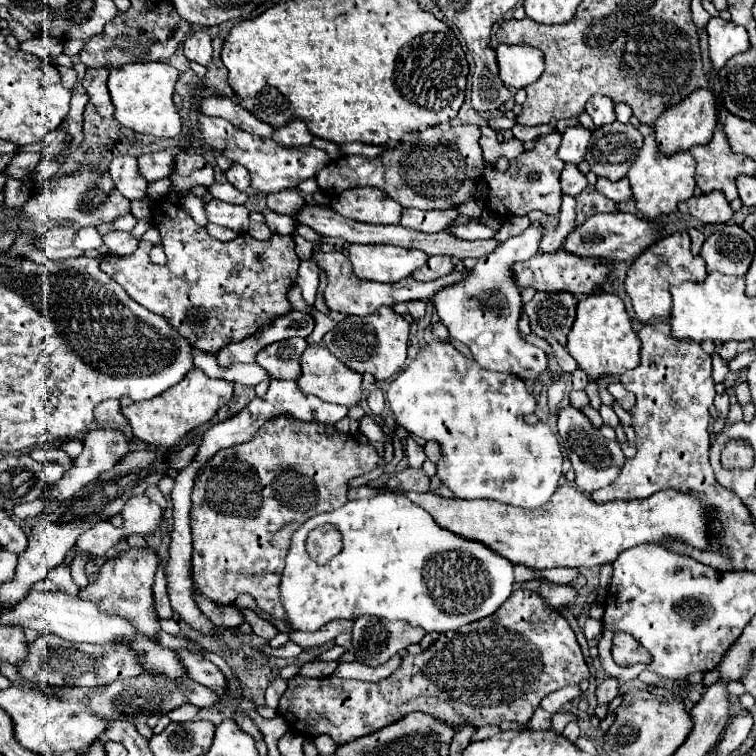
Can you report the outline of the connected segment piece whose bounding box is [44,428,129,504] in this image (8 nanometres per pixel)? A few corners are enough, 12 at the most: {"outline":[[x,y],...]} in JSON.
{"outline":[[119,430],[87,432],[73,468],[44,496],[61,504],[129,452]]}

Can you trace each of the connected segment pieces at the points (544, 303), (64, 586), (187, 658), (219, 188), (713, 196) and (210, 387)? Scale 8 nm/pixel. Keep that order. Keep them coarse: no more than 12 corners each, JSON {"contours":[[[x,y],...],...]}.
{"contours":[[[537,292],[523,312],[537,336],[561,346],[575,322],[575,296]],[[67,564],[53,568],[49,580],[59,590],[77,596],[81,588],[71,578]],[[179,652],[185,670],[207,688],[227,690],[227,678],[213,662]],[[217,182],[209,192],[229,204],[245,204],[247,194],[229,182]],[[719,190],[681,202],[679,212],[705,224],[733,216]],[[193,368],[161,396],[123,408],[135,438],[177,446],[233,396]]]}

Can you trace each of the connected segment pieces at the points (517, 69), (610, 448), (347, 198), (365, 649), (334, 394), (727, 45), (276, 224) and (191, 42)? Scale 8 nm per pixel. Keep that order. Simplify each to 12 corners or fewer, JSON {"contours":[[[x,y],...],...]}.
{"contours":[[[499,44],[499,78],[525,88],[543,72],[539,48]],[[577,408],[559,436],[583,492],[611,484],[625,456]],[[349,188],[333,212],[365,224],[399,224],[401,204],[379,188]],[[359,616],[353,622],[355,660],[379,666],[423,628]],[[309,346],[297,384],[323,402],[359,406],[363,376]],[[709,20],[709,60],[721,70],[751,48],[745,28]],[[263,210],[273,234],[293,236],[295,224],[289,216]],[[193,30],[183,42],[187,60],[211,60],[211,36]]]}

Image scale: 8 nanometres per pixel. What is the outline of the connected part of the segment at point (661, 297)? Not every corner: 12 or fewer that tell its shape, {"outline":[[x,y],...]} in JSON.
{"outline":[[687,232],[663,236],[627,270],[641,324],[669,318],[669,288],[703,282]]}

